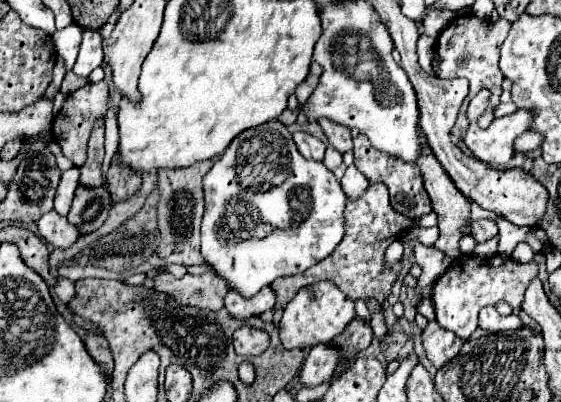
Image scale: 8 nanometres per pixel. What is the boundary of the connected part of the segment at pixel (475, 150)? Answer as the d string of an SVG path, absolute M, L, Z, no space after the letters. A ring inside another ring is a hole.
M514 112L494 120L486 130L470 126L464 136L464 144L472 156L484 164L506 164L514 156L514 138L528 130L528 122L532 122L528 112Z

